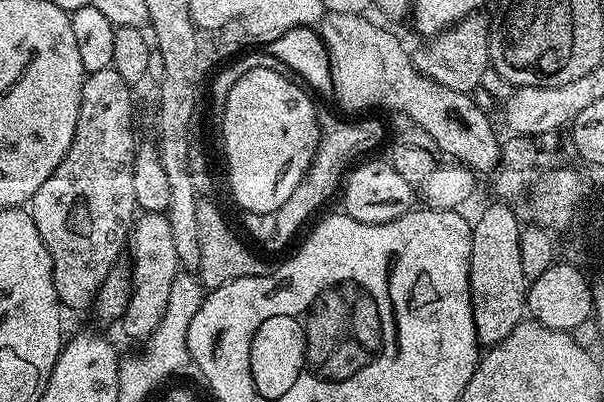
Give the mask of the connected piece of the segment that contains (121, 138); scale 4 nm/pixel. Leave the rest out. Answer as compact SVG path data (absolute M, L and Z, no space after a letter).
M112 67L90 73L84 79L83 93L81 94L81 114L77 118L77 130L73 134L73 142L69 146L65 158L57 166L57 170L53 170L53 174L41 184L41 190L37 190L37 194L29 201L29 211L33 222L53 258L53 282L59 295L59 303L68 313L83 312L86 308L88 311L94 305L97 290L101 290L101 282L105 282L107 275L114 270L116 264L120 263L122 256L119 255L122 252L124 255L125 245L128 243L137 219L137 205L133 194L133 162L135 161L137 141L135 141L135 108L131 105L131 92L133 92L132 85L127 84L125 78L121 78L121 74L117 74L117 70Z

